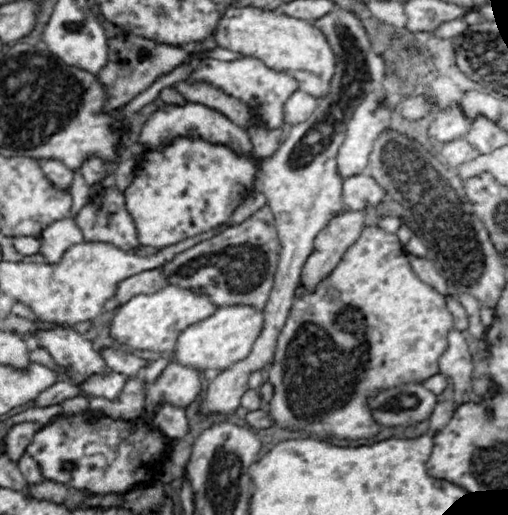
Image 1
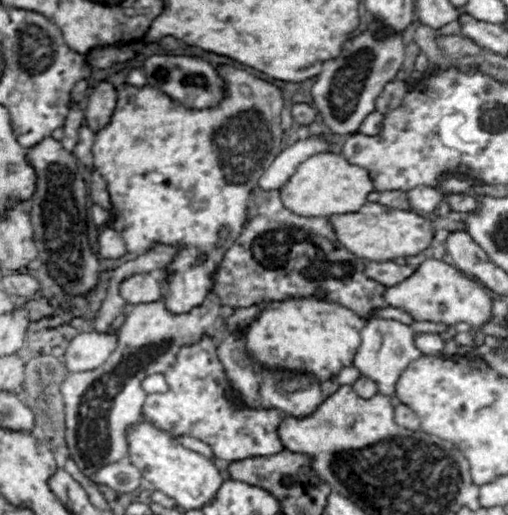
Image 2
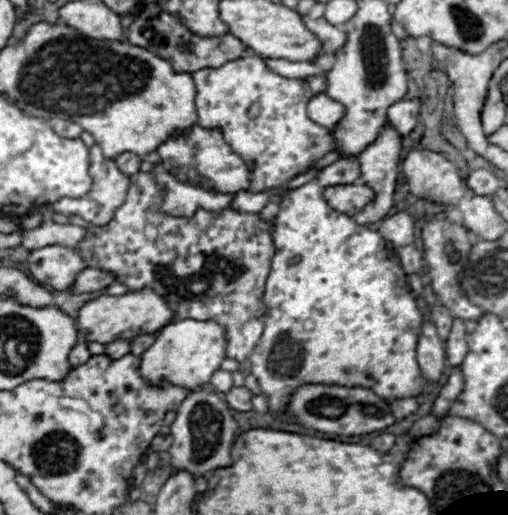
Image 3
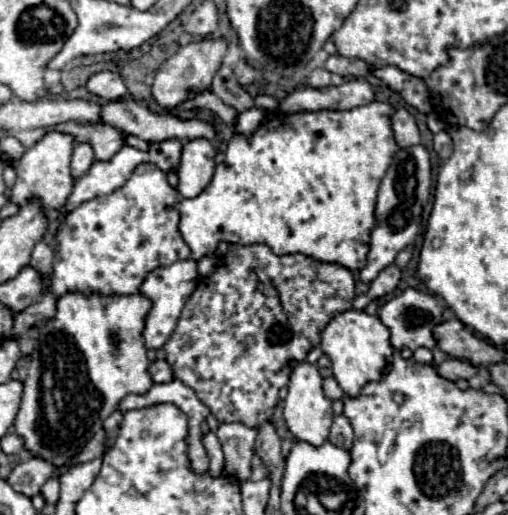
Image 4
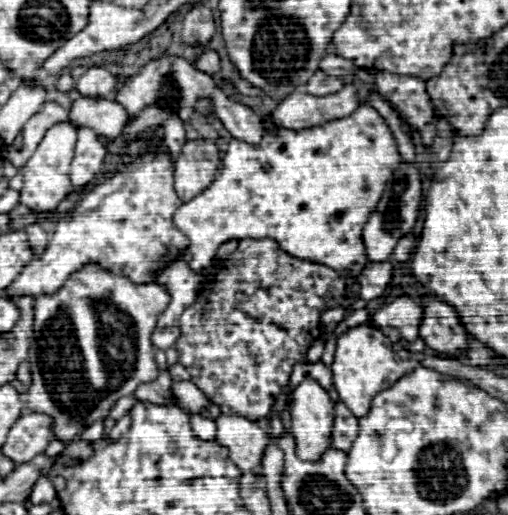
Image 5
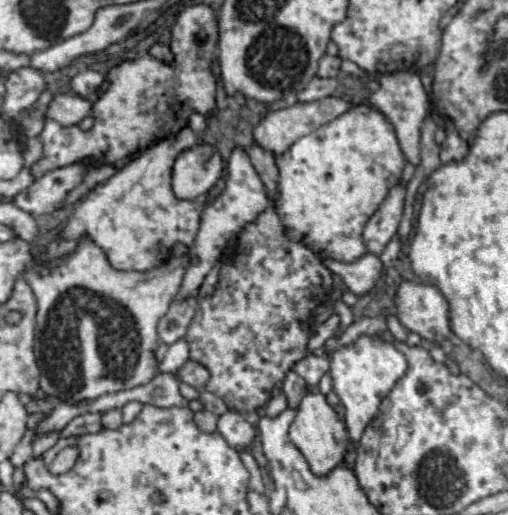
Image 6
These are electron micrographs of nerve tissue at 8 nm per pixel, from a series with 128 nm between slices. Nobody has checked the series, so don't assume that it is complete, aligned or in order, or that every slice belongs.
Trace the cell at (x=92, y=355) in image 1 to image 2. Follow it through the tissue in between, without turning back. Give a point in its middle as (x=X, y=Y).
(x=464, y=250)

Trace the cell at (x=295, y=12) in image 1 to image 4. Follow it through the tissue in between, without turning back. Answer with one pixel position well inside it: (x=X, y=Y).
(x=12, y=149)

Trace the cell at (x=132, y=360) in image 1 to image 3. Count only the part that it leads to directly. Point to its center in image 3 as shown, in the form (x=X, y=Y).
(x=138, y=345)

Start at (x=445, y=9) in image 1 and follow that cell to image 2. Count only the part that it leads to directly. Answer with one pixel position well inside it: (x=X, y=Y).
(x=4, y=408)

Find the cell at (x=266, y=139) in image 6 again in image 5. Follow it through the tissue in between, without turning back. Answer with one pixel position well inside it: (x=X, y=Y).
(x=299, y=111)

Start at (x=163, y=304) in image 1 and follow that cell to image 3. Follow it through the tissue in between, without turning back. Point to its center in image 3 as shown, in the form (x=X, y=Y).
(x=107, y=319)

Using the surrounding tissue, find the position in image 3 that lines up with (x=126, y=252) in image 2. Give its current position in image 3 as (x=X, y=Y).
(x=380, y=234)

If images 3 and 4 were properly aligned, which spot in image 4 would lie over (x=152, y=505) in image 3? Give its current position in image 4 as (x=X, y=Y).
(x=493, y=378)

